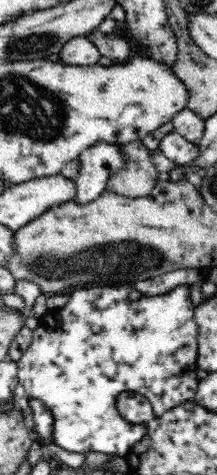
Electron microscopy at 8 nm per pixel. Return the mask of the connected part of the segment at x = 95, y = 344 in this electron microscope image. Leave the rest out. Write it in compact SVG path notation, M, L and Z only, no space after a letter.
M107 285L104 287L84 287L69 292L69 301L61 307L61 309L48 311L41 319L39 325L33 330L32 342L29 348L23 353L23 356L16 362L18 367L18 382L20 382L30 398L39 399L45 407L47 407L53 415L53 430L51 430L51 440L60 446L63 450L85 455L87 453L105 453L115 454L123 457L132 446L139 442L145 434L147 427L144 424L135 424L127 422L120 416L115 400L121 393L126 391L138 392L148 398L152 404L155 416L162 415L167 410L183 404L185 400L192 400L197 390L197 330L198 326L195 322L194 308L191 303L191 292L187 289L187 285L181 285L167 294L154 297L145 297L139 291L128 285L120 285L112 287Z

